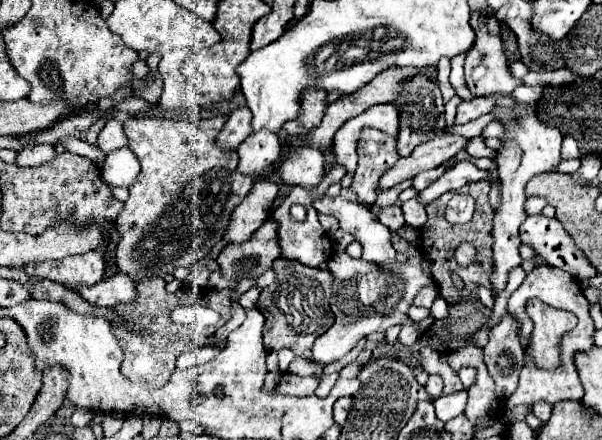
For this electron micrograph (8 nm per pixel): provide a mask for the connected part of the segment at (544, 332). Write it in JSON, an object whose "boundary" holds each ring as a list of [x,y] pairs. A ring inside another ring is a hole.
{"boundary":[[[536,299],[528,301],[528,315],[534,321],[534,333],[528,355],[540,369],[554,371],[560,367],[560,341],[574,329],[578,317],[570,311],[548,307]]]}

